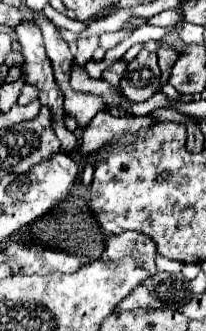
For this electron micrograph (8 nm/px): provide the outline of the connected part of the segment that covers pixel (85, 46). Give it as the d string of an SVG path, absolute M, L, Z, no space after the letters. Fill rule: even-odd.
M93 35L93 37L87 37L87 39L79 39L77 41L77 53L73 55L73 65L85 65L91 61L91 55L93 51L99 47L99 37Z

